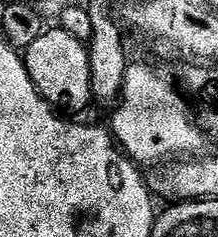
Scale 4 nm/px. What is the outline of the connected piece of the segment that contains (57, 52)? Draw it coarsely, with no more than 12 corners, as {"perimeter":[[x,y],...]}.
{"perimeter":[[44,30],[25,48],[27,72],[52,108],[93,103],[88,44]]}

